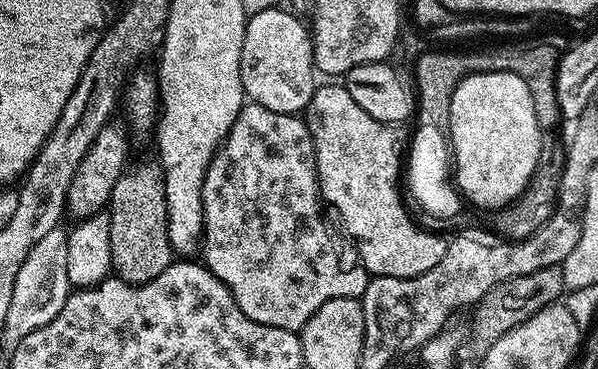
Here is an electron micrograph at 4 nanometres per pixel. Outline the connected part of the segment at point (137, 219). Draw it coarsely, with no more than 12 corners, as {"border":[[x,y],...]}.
{"border":[[125,168],[106,206],[112,273],[158,279],[174,260],[164,170]]}

